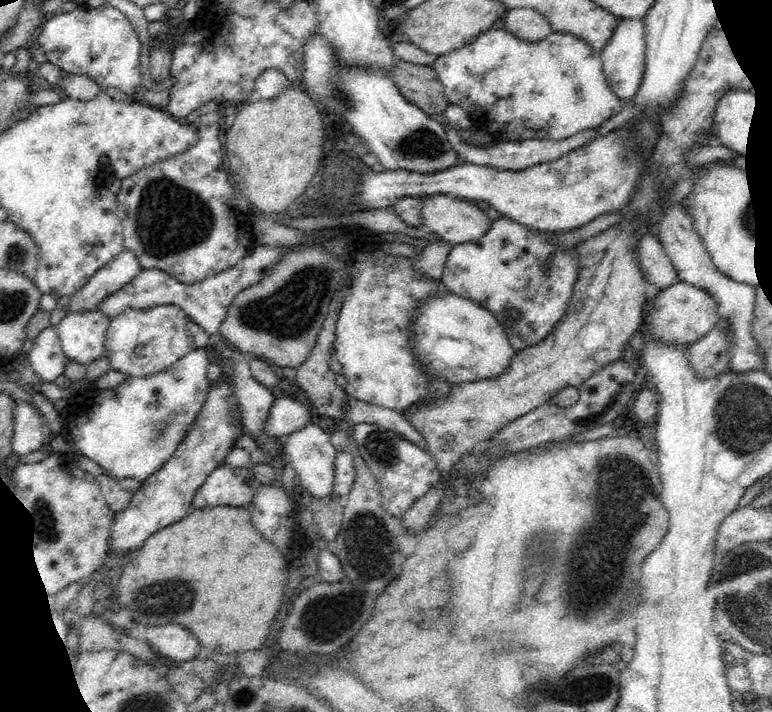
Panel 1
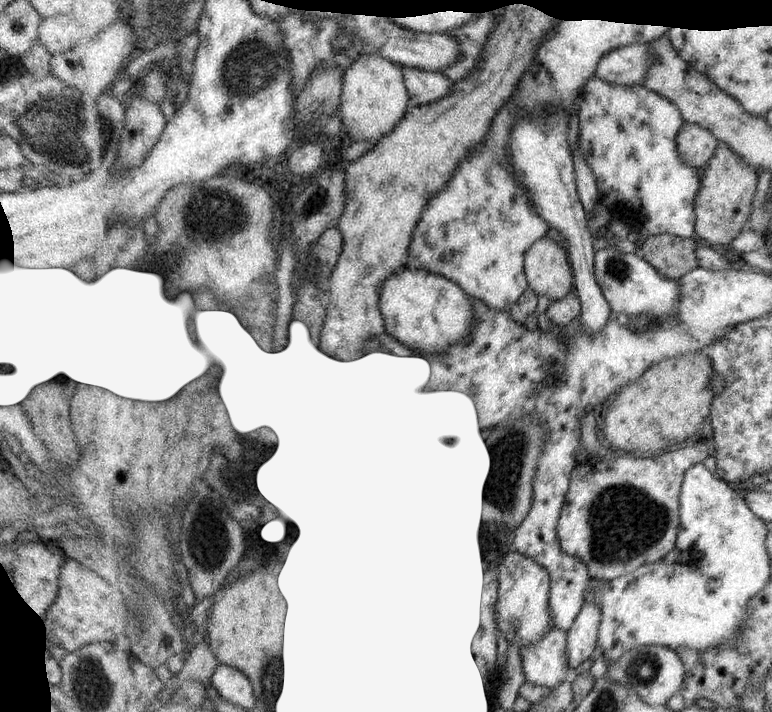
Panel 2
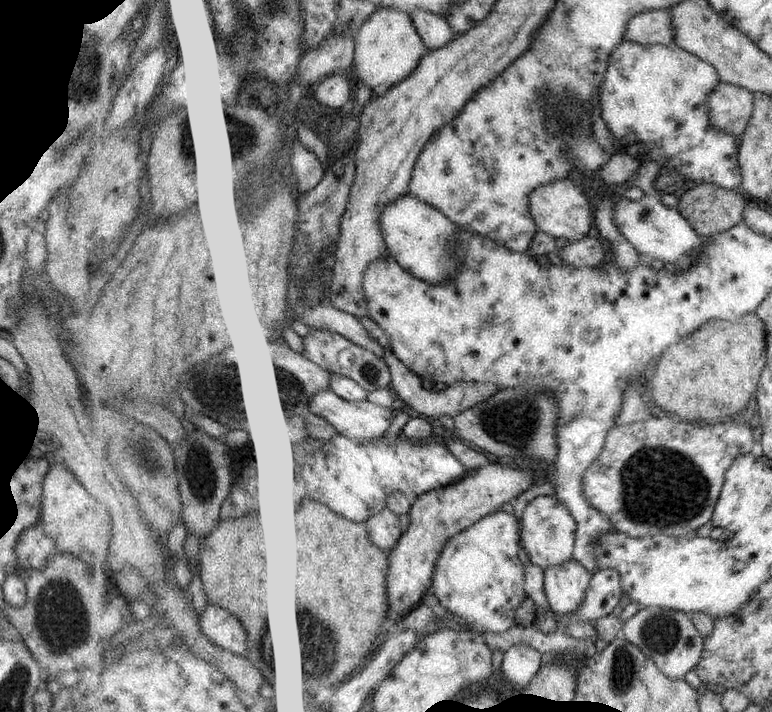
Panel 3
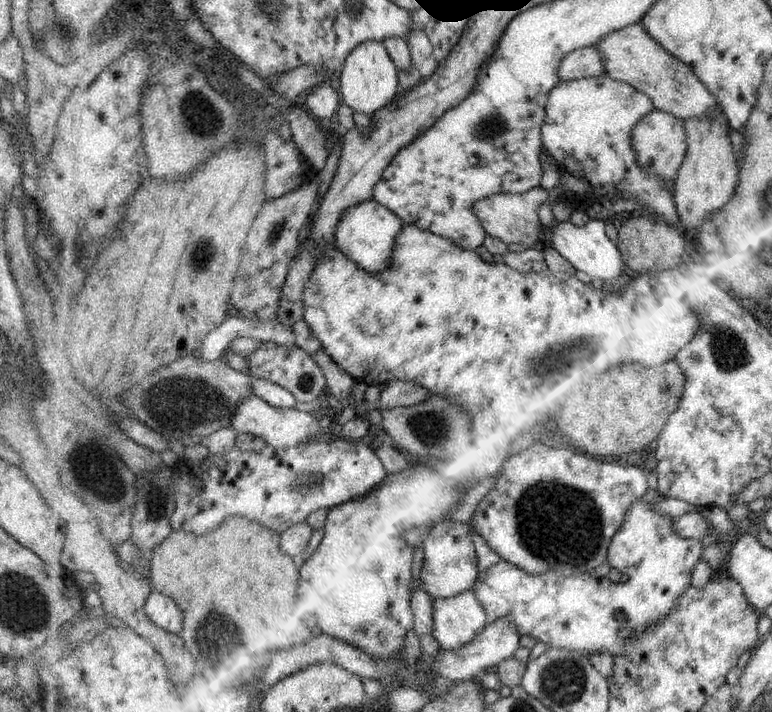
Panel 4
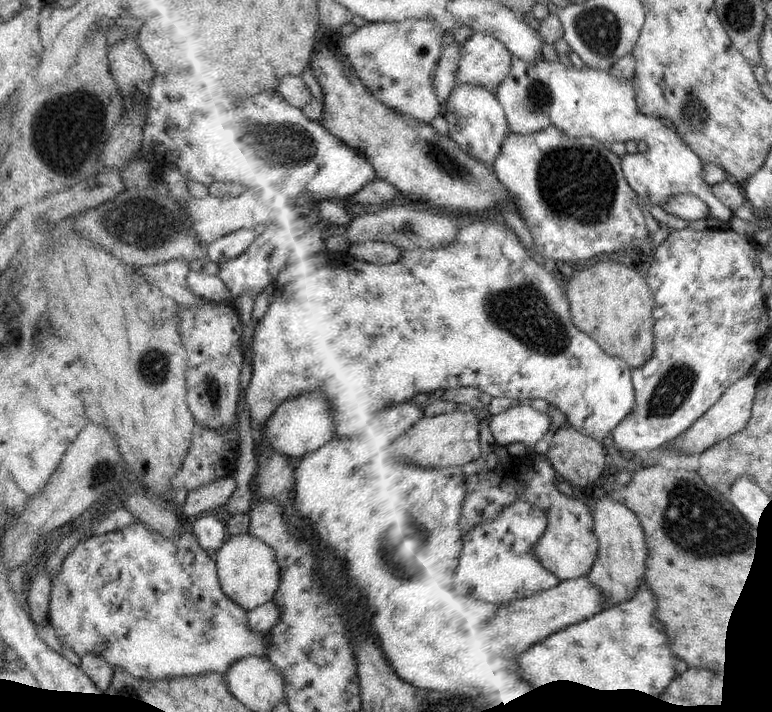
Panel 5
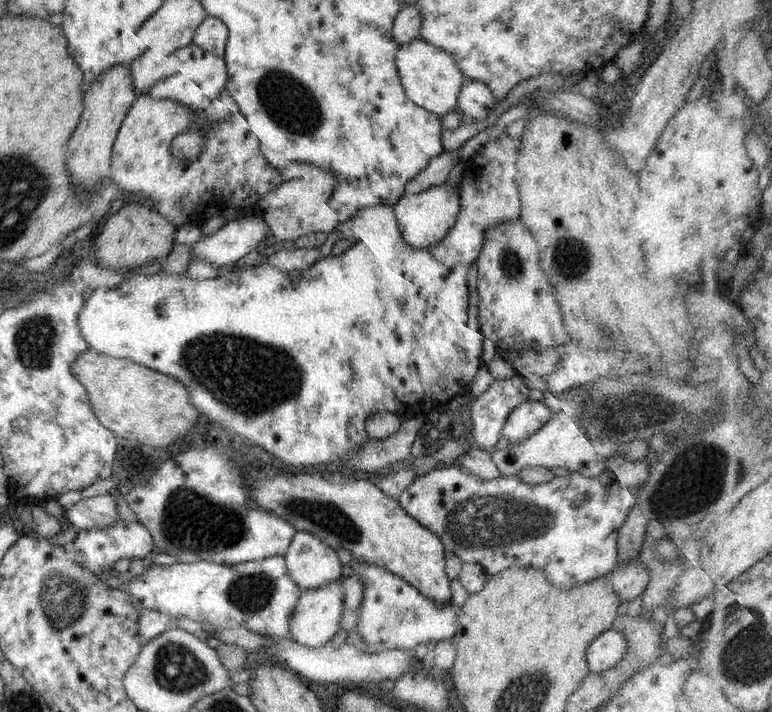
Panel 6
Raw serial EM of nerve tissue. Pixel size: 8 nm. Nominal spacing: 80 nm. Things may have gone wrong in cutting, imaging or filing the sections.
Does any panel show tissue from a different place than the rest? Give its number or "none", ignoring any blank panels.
none

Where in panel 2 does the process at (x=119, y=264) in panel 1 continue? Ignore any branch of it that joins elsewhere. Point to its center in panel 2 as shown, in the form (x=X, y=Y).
(x=583, y=634)

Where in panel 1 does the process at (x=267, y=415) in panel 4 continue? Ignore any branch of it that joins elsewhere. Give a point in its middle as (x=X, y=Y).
(x=310, y=450)

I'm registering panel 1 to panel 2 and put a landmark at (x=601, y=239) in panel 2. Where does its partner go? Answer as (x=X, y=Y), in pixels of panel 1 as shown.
(x=468, y=154)

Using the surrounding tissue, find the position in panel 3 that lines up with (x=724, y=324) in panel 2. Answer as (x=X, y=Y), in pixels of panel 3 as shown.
(x=771, y=285)

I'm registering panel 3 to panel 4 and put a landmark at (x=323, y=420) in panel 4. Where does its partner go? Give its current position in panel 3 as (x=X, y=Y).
(x=388, y=412)

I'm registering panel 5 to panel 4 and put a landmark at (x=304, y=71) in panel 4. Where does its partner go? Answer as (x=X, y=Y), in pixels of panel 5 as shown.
(x=175, y=543)

